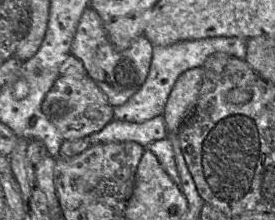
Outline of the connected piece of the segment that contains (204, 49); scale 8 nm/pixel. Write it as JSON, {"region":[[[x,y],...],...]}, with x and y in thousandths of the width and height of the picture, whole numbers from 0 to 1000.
{"region":[[[760,168],[720,182],[651,186],[615,209],[556,205],[538,341],[505,409],[447,477],[415,491],[415,541],[480,559],[520,559],[589,527],[615,427],[647,350],[687,314],[731,305],[756,255],[807,236],[887,273],[895,182],[869,168]]]}

